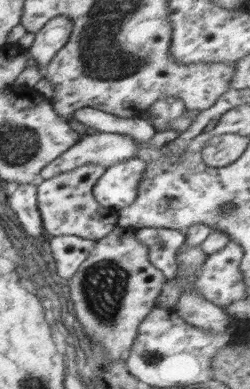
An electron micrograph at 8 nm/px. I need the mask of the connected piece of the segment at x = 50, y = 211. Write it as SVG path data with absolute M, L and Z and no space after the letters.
M89 163L77 166L38 184L38 209L41 220L43 220L44 230L54 237L73 235L94 241L98 241L113 231L115 225L118 224L117 219L107 218L111 214L111 208L103 207L93 194L93 187L95 187L97 179L103 175L104 169L99 163Z

